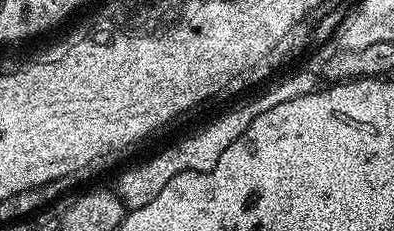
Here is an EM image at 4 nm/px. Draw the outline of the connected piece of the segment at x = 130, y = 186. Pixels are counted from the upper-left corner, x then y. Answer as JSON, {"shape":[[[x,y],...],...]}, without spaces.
{"shape":[[[302,71],[299,75],[292,76],[287,83],[282,83],[279,87],[264,92],[259,99],[254,99],[251,103],[246,103],[243,107],[238,107],[235,111],[230,111],[227,115],[212,120],[207,127],[200,128],[195,135],[190,135],[187,139],[182,139],[179,143],[164,148],[159,155],[152,156],[147,163],[138,163],[135,167],[128,168],[119,177],[118,184],[116,184],[116,190],[122,196],[123,203],[130,209],[143,207],[148,205],[148,201],[152,201],[152,197],[156,197],[156,193],[160,193],[160,189],[164,189],[164,185],[168,185],[168,181],[172,181],[172,177],[185,171],[212,170],[216,161],[220,161],[224,149],[228,149],[228,145],[232,145],[232,141],[236,141],[236,137],[240,137],[240,133],[244,133],[244,129],[248,129],[248,125],[252,125],[252,121],[256,121],[260,113],[272,109],[272,105],[280,105],[284,101],[306,94],[311,87],[309,73]]]}

